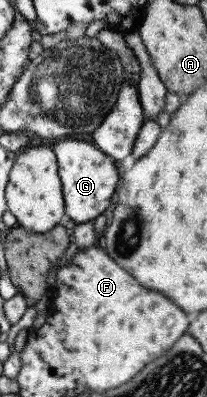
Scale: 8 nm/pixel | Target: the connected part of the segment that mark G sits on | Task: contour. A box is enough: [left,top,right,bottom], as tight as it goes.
[51,140,118,224]

